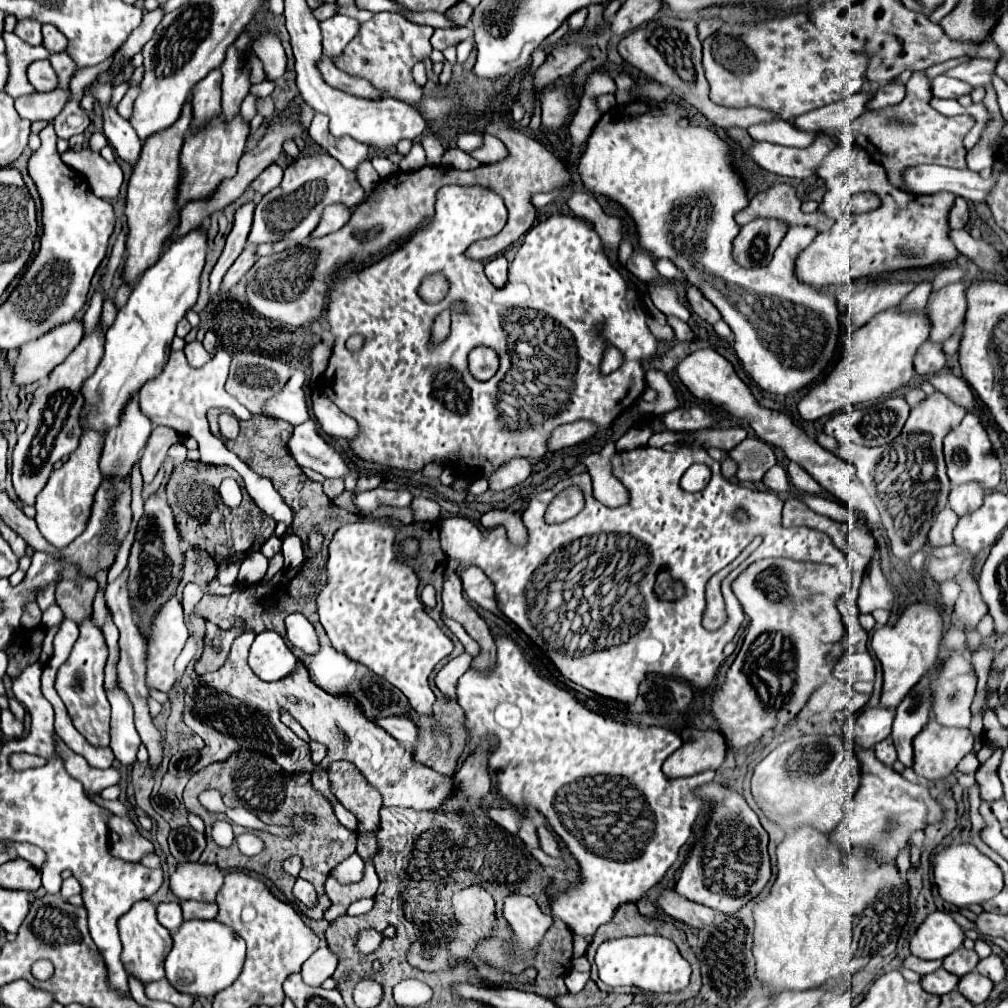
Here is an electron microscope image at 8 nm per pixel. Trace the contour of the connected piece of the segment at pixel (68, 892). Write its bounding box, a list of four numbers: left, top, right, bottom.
[60,877,82,899]

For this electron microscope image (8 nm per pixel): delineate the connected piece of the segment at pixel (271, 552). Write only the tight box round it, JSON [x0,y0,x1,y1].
[262,535,282,557]

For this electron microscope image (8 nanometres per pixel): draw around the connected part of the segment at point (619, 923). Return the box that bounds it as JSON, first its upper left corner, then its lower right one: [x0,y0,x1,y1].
[588,903,700,997]

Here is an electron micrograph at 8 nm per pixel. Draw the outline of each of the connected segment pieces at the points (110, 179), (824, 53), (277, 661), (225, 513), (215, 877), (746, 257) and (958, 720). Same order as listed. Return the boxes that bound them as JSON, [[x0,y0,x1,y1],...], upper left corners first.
[[60,145,122,199],[704,13,868,121],[248,631,296,681],[166,461,276,563],[170,863,224,903],[732,219,788,269],[932,653,976,727]]

